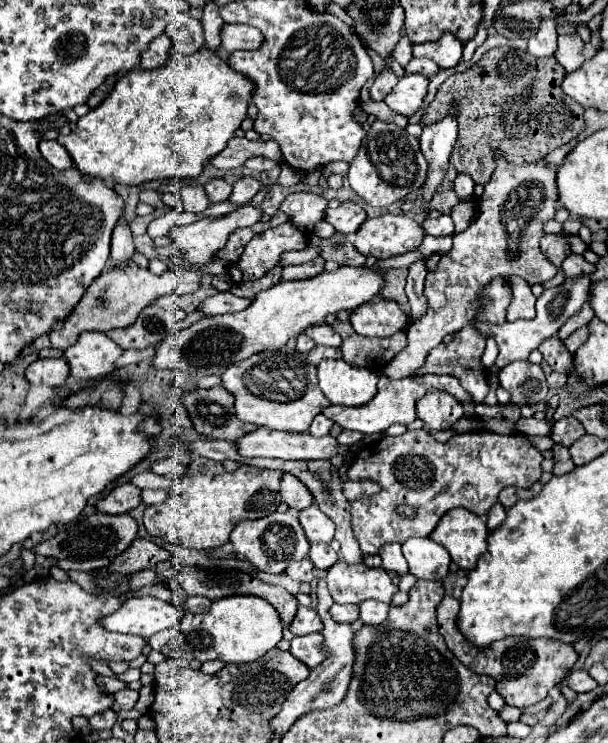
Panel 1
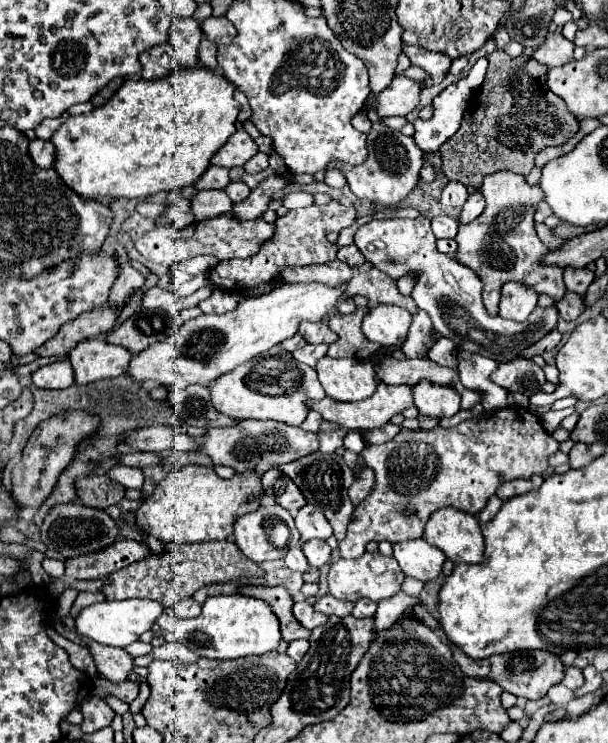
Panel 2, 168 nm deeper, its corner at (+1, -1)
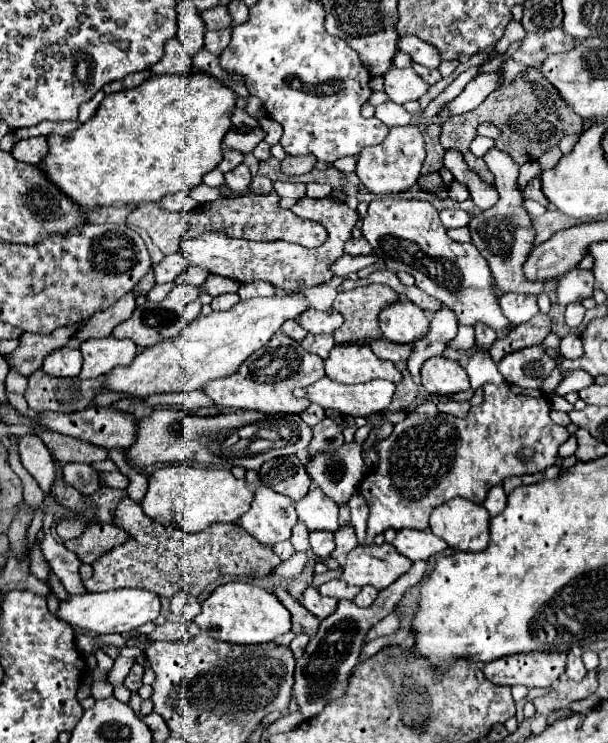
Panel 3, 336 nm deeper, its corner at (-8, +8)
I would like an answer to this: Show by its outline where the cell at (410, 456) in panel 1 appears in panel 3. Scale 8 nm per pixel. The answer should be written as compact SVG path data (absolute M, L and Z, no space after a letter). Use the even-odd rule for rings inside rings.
M485 384L483 404L471 406L465 418L443 414L433 402L425 402L407 412L405 418L393 426L391 436L377 442L375 450L379 464L373 472L365 474L357 488L369 506L365 544L371 544L373 538L387 528L427 530L431 510L451 498L461 496L471 502L483 504L487 492L493 486L501 484L505 478L545 472L545 468L557 462L557 450L569 438L569 432L549 418L549 410L549 400L539 390L525 390L511 384Z

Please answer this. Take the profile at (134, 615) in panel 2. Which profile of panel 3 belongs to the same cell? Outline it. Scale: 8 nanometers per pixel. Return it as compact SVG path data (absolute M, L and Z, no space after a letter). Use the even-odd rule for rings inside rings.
M109 590L109 592L85 592L73 594L69 600L59 602L57 618L67 622L69 626L91 630L95 634L123 634L127 630L135 630L145 622L153 622L159 616L159 596L147 590Z

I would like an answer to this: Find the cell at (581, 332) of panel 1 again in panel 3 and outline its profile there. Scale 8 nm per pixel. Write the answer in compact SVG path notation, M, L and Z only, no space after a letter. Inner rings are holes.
M539 312L527 324L521 324L517 328L509 330L509 334L505 338L497 338L495 344L491 344L491 350L489 350L491 358L495 362L499 362L503 356L507 356L515 350L541 344L549 332L551 332L551 318L547 314Z

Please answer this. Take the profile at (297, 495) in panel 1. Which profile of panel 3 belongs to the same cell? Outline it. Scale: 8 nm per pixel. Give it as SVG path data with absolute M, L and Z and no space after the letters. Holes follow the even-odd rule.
M281 456L265 462L259 470L259 480L263 486L289 496L293 502L301 500L311 486L311 478L297 456Z

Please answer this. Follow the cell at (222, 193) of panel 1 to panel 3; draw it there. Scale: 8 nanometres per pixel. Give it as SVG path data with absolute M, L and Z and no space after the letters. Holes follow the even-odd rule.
M225 148L223 150L223 160L221 160L221 164L217 166L221 172L229 172L231 168L235 168L235 166L239 166L243 162L243 154L241 152L235 152L235 150L229 150L229 148Z

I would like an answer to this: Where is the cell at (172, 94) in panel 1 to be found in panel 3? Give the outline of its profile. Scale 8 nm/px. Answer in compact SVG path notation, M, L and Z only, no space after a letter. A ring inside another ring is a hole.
M205 72L151 76L133 90L107 94L95 116L73 134L49 134L49 152L41 162L41 170L69 200L85 210L109 208L115 204L141 206L159 202L167 194L191 192L191 188L199 186L203 176L221 162L221 140L231 128L235 98L237 94L233 90Z

